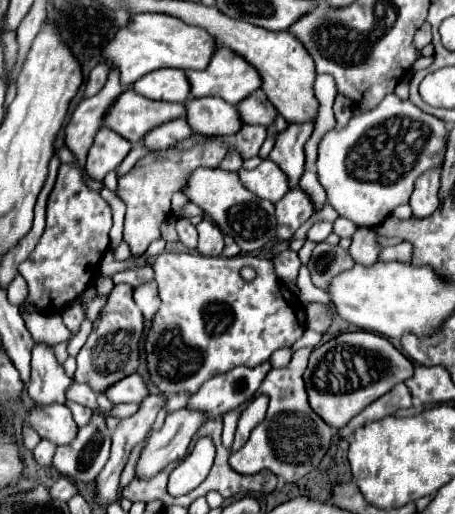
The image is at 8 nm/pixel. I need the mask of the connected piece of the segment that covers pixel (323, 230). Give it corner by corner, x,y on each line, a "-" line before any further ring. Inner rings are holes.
320,220
320,222
316,222
316,224
308,230
308,240
312,240
312,242
324,242
330,232
332,232
332,222

